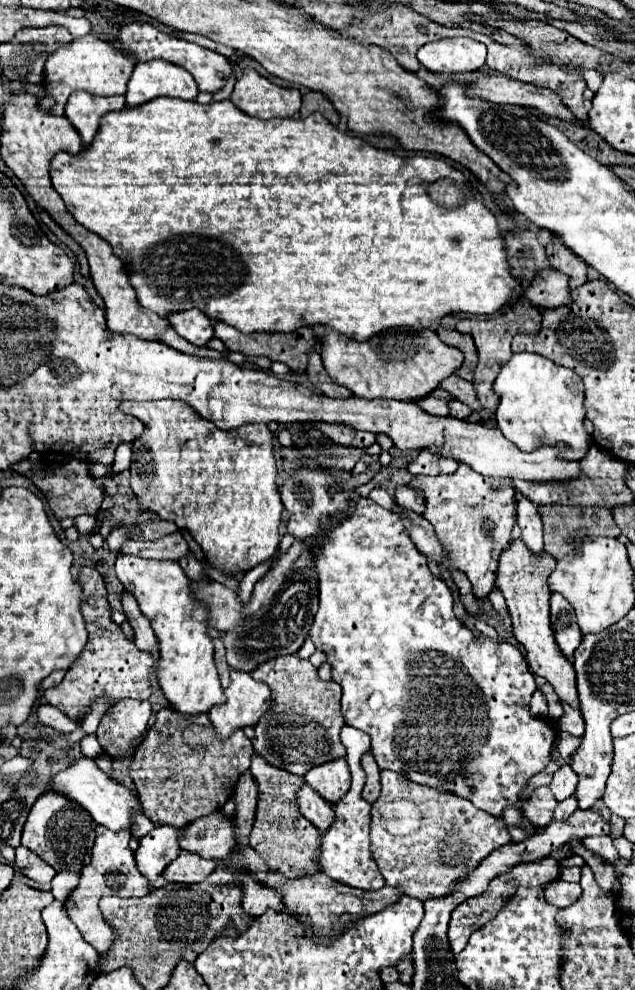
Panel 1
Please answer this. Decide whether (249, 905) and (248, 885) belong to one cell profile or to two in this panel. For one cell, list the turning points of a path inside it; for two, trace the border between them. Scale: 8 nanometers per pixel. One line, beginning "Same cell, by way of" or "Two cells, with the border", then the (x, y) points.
Same cell, by way of (254, 896)

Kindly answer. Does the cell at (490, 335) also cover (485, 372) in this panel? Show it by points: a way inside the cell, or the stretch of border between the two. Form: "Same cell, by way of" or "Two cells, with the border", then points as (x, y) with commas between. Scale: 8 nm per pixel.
Same cell, by way of (485, 355)

